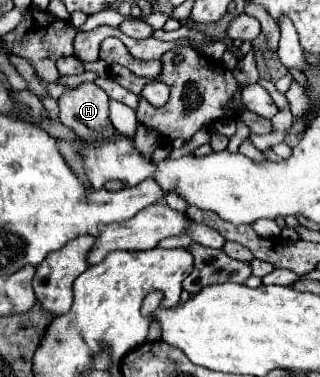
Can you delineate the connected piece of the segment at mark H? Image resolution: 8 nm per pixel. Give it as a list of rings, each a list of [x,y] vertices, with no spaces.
[[[93,82],[81,84],[79,88],[63,94],[59,98],[59,108],[59,120],[81,138],[101,136],[111,122],[109,98]]]

